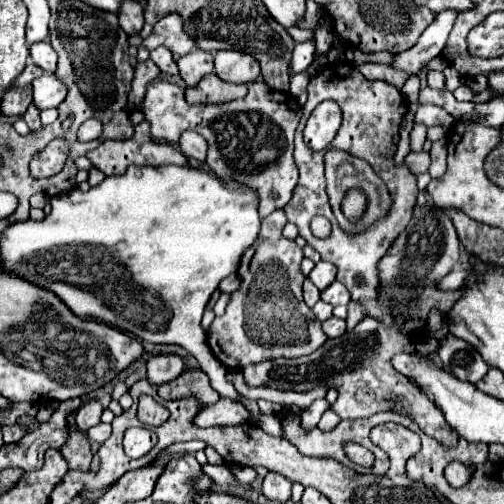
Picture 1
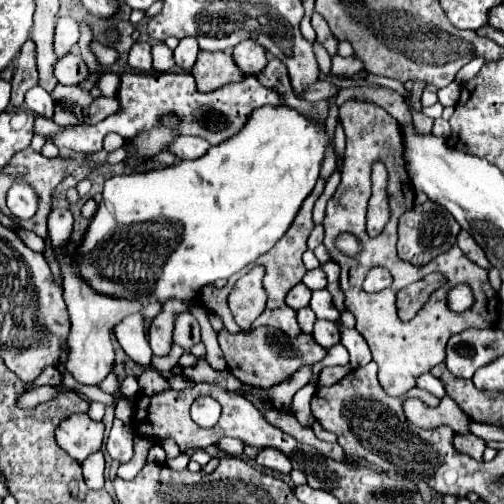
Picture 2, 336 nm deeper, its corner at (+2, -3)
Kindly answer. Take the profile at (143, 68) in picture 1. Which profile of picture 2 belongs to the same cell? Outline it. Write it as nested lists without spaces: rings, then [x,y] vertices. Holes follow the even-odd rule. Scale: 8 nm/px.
[[[136,42],[130,50],[128,64],[136,72],[150,72],[152,70],[152,56],[150,56],[150,44],[148,42]]]

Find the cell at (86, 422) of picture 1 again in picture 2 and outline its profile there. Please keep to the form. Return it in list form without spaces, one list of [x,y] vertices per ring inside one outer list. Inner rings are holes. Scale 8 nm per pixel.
[[[72,414],[62,420],[56,430],[56,442],[78,462],[88,454],[100,450],[104,438],[104,424],[90,420],[86,414]]]

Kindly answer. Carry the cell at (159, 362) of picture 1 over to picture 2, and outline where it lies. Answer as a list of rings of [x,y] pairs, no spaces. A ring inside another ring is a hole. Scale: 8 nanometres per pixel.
[[[170,300],[164,304],[162,312],[152,320],[150,324],[150,348],[156,356],[166,356],[172,348],[172,330],[174,330],[174,320],[182,312],[190,312],[192,306],[190,302],[180,302],[180,300]]]

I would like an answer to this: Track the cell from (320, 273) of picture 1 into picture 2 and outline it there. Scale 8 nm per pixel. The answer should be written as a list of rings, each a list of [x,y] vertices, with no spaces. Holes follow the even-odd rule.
[[[322,268],[308,270],[302,282],[304,282],[310,290],[322,290],[322,288],[326,288],[326,284],[328,284],[328,282],[326,282],[326,274],[324,274]]]

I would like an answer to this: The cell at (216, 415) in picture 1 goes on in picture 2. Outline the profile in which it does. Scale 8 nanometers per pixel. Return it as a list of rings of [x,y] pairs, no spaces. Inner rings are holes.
[[[340,366],[324,368],[324,370],[320,372],[318,380],[316,380],[316,386],[332,386],[332,384],[336,384],[338,380],[342,380],[350,370],[352,370],[350,366],[344,366],[344,368],[340,368]]]

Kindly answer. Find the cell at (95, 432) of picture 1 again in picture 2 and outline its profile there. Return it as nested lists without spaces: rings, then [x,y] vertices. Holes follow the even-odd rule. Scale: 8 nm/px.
[[[100,450],[90,454],[82,462],[82,470],[84,470],[84,480],[86,480],[88,488],[96,490],[96,488],[104,486],[104,454]]]

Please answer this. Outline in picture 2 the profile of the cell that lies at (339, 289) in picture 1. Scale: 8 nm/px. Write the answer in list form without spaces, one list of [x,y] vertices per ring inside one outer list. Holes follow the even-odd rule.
[[[314,290],[312,300],[310,300],[310,308],[314,310],[314,314],[318,318],[326,318],[326,320],[332,320],[332,322],[340,320],[340,312],[336,310],[328,290]]]

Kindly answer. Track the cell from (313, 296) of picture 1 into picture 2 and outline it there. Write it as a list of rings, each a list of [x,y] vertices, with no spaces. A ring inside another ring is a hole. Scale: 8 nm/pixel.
[[[296,284],[296,288],[286,296],[286,304],[288,304],[290,308],[294,308],[294,310],[300,310],[300,308],[308,306],[310,294],[312,294],[310,288],[306,288],[304,284]]]

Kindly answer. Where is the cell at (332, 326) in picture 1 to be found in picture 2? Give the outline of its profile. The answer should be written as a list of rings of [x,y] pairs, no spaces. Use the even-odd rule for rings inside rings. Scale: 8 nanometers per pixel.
[[[316,320],[314,324],[314,332],[312,332],[314,340],[324,346],[324,348],[330,348],[334,344],[340,342],[340,334],[338,334],[338,328],[334,322],[330,320]]]

